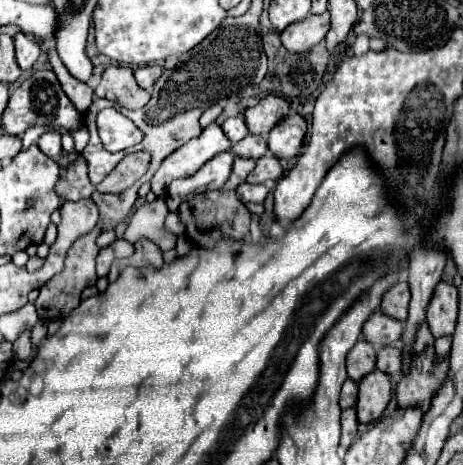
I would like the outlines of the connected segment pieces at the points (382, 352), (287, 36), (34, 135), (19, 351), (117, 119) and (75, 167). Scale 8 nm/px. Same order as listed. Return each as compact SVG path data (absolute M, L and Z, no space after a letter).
M384 347L378 349L376 353L376 369L388 373L388 375L396 375L402 371L402 351L398 347Z
M328 11L324 15L308 15L304 21L288 25L288 29L280 33L280 41L290 53L306 53L324 39L328 27Z
M32 125L30 129L26 129L26 133L24 133L24 137L22 137L24 149L28 149L32 143L36 143L38 137L40 137L44 131L58 131L58 127L56 127L56 125Z
M26 331L26 333L22 333L20 337L18 337L18 341L14 343L14 355L16 355L16 359L30 359L30 355L32 355L32 343L30 343L30 333Z
M116 109L98 113L98 133L108 151L122 151L144 139L144 133Z
M78 157L64 173L62 173L62 179L58 181L56 185L56 191L60 193L60 197L64 199L84 199L84 197L90 197L90 193L94 191L96 187L90 183L88 179L88 171L86 171L86 161L82 157Z

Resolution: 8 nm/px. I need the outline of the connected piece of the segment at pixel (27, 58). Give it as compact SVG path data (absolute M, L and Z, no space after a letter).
M18 33L14 41L16 41L16 61L22 71L28 71L36 63L42 49L36 41L32 41L28 35L22 35L22 33Z

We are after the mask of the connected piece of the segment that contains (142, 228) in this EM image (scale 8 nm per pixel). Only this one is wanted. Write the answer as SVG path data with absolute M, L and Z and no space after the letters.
M158 197L152 203L144 203L132 215L124 239L128 243L136 243L138 239L150 239L152 243L160 245L162 253L170 251L176 245L176 237L164 231L164 217L168 215L168 207L164 197Z

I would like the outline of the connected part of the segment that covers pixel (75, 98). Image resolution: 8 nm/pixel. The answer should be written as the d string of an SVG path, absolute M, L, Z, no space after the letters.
M48 45L46 51L48 51L52 69L54 69L54 73L56 73L58 81L60 81L64 93L68 95L68 99L72 101L72 105L74 105L80 113L84 113L84 111L90 107L90 103L92 103L92 95L94 95L92 87L86 85L84 81L76 81L76 77L72 77L72 75L68 73L66 65L60 61L60 57L58 57L58 53L54 51L52 45Z

